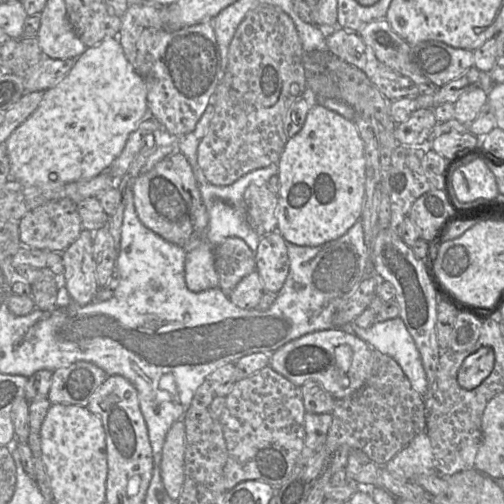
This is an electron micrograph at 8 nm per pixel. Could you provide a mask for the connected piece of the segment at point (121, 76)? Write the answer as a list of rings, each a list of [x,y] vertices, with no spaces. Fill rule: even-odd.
[[[110,37],[98,45],[88,47],[75,59],[75,63],[66,77],[56,86],[44,91],[42,101],[33,114],[17,127],[6,140],[5,146],[10,160],[10,180],[27,185],[60,184],[88,180],[106,171],[112,162],[121,154],[129,135],[137,129],[142,120],[148,120],[152,114],[147,106],[147,89],[143,79],[135,72],[125,57],[118,37]]]

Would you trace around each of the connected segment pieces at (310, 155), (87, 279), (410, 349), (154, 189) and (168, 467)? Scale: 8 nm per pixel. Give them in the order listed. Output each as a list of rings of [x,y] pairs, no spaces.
[[[313,104],[302,129],[288,138],[278,164],[280,183],[276,207],[277,231],[285,241],[316,247],[344,235],[361,218],[365,193],[366,160],[364,144],[353,120]]]
[[[82,229],[77,239],[61,254],[64,266],[63,285],[73,303],[87,305],[99,289],[93,259],[92,231]]]
[[[401,318],[375,322],[367,329],[359,328],[351,322],[348,330],[364,340],[373,349],[393,358],[401,367],[413,389],[425,395],[428,388],[427,377],[419,351]]]
[[[181,153],[167,156],[138,177],[132,190],[136,214],[141,223],[166,241],[186,250],[184,270],[187,288],[195,293],[217,288],[219,278],[214,265],[215,247],[204,238],[209,216],[185,156]]]
[[[175,421],[162,448],[161,477],[168,495],[178,500],[184,483],[185,424]]]

